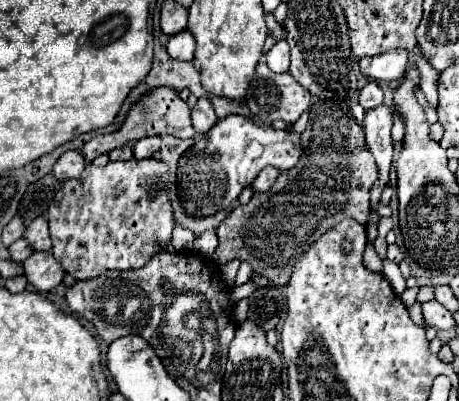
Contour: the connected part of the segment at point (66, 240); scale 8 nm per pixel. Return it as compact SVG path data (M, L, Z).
M145 158L145 160L127 160L127 162L109 162L107 166L99 168L99 166L87 166L79 178L71 178L67 180L61 190L55 196L63 196L63 200L53 200L47 212L49 218L49 232L51 232L51 240L53 240L53 256L55 260L65 268L67 274L71 274L75 280L91 280L97 278L101 274L105 274L107 270L139 270L143 268L153 256L157 256L159 252L165 252L167 246L171 244L171 232L175 228L175 218L173 218L173 208L171 208L171 200L169 200L169 188L167 184L171 182L171 172L169 166L157 158Z

